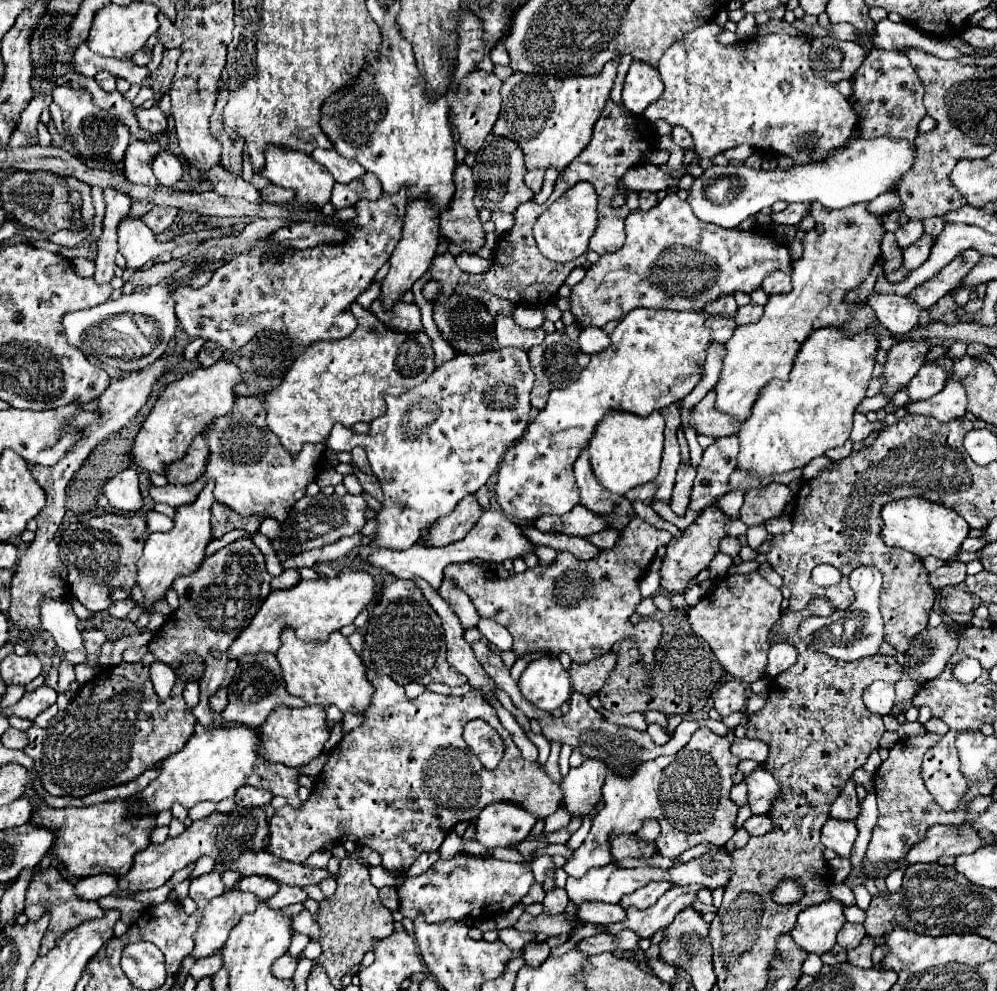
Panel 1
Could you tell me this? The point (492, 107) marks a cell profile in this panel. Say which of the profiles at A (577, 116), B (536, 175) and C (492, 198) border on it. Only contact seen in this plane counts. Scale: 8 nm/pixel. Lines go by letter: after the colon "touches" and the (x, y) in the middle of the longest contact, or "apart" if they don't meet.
A: touches (500, 106)
B: apart
C: touches (483, 141)

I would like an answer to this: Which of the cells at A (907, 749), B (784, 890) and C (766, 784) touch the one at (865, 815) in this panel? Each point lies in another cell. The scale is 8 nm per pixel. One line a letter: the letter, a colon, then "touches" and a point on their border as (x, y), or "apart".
A: touches (875, 823)
B: apart
C: apart

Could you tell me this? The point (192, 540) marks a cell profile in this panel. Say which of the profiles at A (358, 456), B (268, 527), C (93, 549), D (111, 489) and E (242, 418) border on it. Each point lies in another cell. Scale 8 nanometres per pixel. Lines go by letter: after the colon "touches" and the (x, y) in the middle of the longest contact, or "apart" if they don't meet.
A: apart
B: apart
C: touches (145, 543)
D: apart
E: touches (199, 491)

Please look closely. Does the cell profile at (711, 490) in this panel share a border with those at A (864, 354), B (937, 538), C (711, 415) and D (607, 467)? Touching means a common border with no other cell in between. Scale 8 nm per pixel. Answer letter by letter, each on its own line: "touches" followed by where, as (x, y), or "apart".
A: touches (738, 451)
B: apart
C: touches (726, 436)
D: apart

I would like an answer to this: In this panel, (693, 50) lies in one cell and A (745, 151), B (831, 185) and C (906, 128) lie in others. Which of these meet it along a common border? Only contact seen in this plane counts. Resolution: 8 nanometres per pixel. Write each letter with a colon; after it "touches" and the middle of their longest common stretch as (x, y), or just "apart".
A: touches (742, 144)
B: touches (826, 152)
C: touches (852, 113)

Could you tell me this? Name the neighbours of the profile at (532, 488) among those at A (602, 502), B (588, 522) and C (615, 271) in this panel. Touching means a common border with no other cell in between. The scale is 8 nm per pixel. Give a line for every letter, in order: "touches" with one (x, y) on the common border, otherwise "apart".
A: touches (574, 475)
B: touches (555, 514)
C: touches (660, 308)

